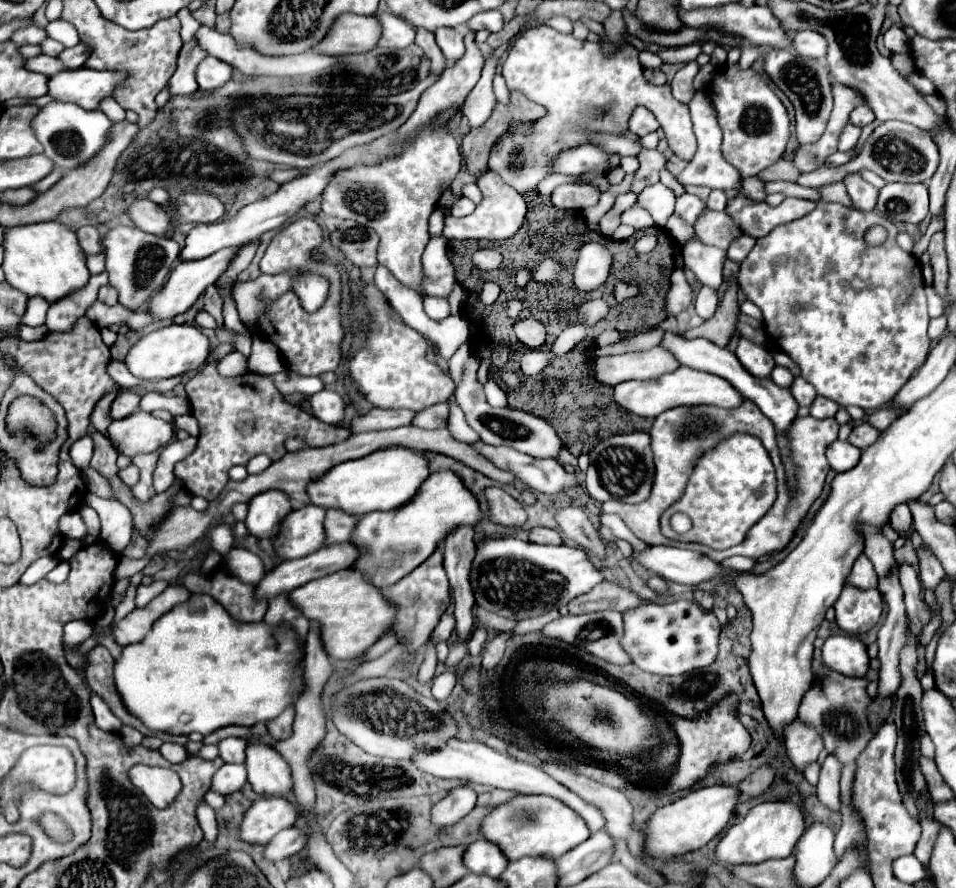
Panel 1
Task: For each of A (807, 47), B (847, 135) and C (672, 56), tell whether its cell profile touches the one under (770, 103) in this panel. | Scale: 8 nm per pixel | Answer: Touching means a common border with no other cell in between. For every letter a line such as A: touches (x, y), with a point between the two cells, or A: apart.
A: apart
B: apart
C: apart

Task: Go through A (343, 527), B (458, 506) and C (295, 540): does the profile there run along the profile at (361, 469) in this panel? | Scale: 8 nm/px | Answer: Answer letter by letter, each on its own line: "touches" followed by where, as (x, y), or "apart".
A: touches (342, 512)
B: touches (399, 505)
C: touches (319, 506)

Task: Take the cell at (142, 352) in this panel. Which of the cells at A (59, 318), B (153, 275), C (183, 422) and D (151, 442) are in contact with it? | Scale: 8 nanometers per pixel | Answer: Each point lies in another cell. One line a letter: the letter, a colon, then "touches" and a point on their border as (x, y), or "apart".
A: apart
B: apart
C: apart
D: apart

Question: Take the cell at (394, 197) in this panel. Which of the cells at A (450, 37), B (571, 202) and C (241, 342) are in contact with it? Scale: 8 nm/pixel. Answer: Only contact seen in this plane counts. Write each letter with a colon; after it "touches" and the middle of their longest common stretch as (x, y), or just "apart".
A: touches (464, 47)
B: apart
C: apart

